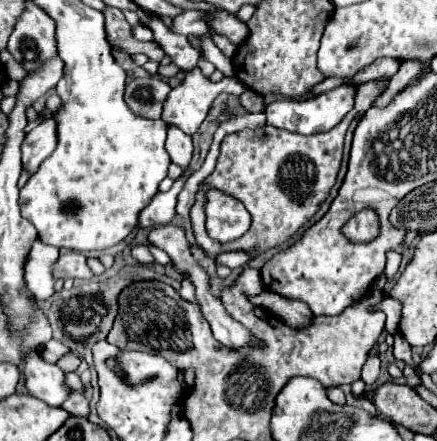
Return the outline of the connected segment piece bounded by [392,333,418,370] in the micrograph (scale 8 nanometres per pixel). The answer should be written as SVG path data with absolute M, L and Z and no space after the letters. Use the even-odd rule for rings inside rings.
M396 333L394 335L394 347L392 347L392 355L400 361L410 365L415 370L418 369L418 365L412 360L411 346L406 343L406 339L402 339L402 333Z

